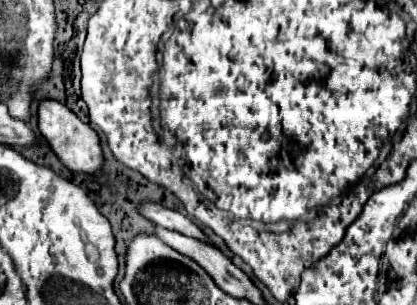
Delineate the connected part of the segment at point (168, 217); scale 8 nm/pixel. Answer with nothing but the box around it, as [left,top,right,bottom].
[138,203,210,243]

